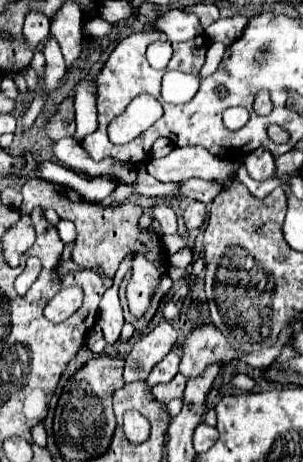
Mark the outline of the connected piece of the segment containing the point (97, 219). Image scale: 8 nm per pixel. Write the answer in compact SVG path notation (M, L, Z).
M30 176L24 180L20 194L22 194L22 204L20 204L22 218L30 218L30 212L38 206L42 210L54 208L60 218L72 220L76 224L78 238L74 242L72 260L76 264L80 264L82 268L102 268L102 272L106 276L112 276L128 252L132 252L132 254L140 252L144 246L150 246L146 252L146 256L150 260L164 256L164 248L162 248L160 238L150 230L138 230L138 218L142 214L142 208L132 204L132 202L124 202L118 206L100 206L96 202L84 200L72 188L62 190L58 184L52 184L48 180L42 180L36 176Z

